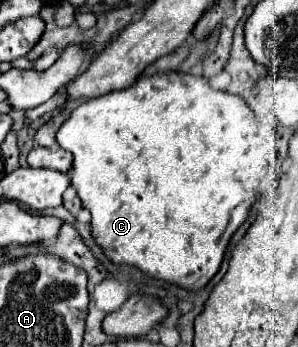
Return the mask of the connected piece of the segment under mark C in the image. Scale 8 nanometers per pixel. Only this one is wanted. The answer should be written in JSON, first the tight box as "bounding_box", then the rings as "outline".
{"bounding_box":[57,72,267,292],"outline":[[[165,72],[157,76],[139,76],[137,82],[125,90],[111,92],[99,98],[91,98],[77,106],[73,114],[65,120],[65,124],[57,132],[57,142],[63,150],[73,154],[73,178],[71,186],[77,190],[77,196],[93,216],[91,220],[91,234],[95,244],[103,250],[103,254],[115,266],[135,266],[147,278],[157,278],[169,284],[177,284],[185,290],[197,292],[207,286],[207,282],[217,274],[229,238],[233,232],[243,224],[247,212],[255,200],[255,188],[259,180],[267,174],[267,140],[259,136],[259,122],[255,120],[251,108],[245,104],[243,98],[235,94],[227,94],[221,90],[213,90],[203,76],[189,76],[183,72]]]}

